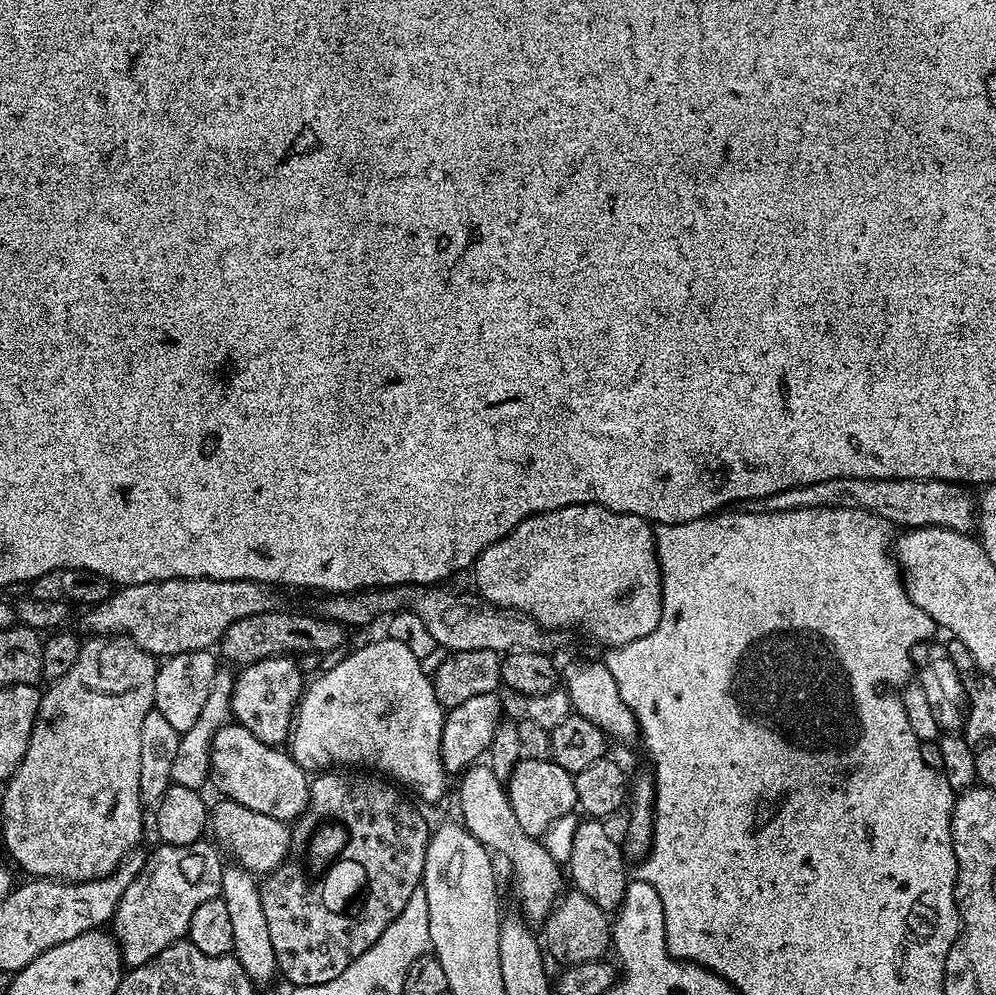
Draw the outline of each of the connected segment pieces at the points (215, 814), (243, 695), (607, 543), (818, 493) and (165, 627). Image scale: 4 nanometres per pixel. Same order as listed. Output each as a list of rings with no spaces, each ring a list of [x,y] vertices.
[[[220,798],[217,801],[210,808],[210,832],[211,835],[216,835],[215,843],[225,853],[228,851],[239,867],[253,874],[267,874],[289,859],[292,833],[285,821],[270,818],[267,814],[258,814],[254,810],[246,810],[246,806],[233,800]]]
[[[291,655],[268,657],[241,667],[232,682],[232,715],[235,723],[250,730],[258,742],[283,745],[289,739],[294,711],[305,687],[305,673]]]
[[[571,504],[562,506],[558,510],[540,512],[537,516],[528,516],[506,538],[494,542],[476,559],[474,573],[476,572],[475,591],[483,596],[488,603],[496,608],[509,608],[537,620],[542,627],[549,630],[569,630],[577,628],[585,632],[596,644],[608,644],[609,649],[621,648],[624,644],[634,642],[638,638],[646,638],[658,626],[662,618],[662,582],[660,581],[660,559],[656,556],[656,534],[653,525],[641,516],[615,512],[597,504]]]
[[[830,478],[830,482],[814,482],[778,494],[763,496],[755,501],[758,512],[785,512],[802,508],[857,508],[881,516],[893,526],[907,530],[918,527],[946,527],[950,530],[971,533],[978,524],[978,504],[963,484],[949,484],[946,480],[879,480],[878,478]]]
[[[155,580],[145,584],[130,584],[117,587],[100,604],[91,605],[85,611],[88,613],[84,616],[84,628],[92,636],[126,636],[128,639],[133,640],[139,648],[146,650],[150,655],[157,658],[167,658],[178,654],[186,654],[187,652],[206,652],[215,649],[219,645],[222,634],[226,634],[226,630],[230,630],[230,626],[234,626],[234,622],[238,622],[238,618],[250,618],[250,614],[277,611],[276,596],[272,592],[275,591],[271,587],[257,584],[254,580]]]

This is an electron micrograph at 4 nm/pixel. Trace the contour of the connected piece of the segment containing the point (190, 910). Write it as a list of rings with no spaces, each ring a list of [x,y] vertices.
[[[203,840],[190,846],[160,844],[156,848],[122,894],[110,921],[111,933],[120,947],[121,961],[129,969],[144,965],[166,946],[185,939],[194,911],[203,902],[217,899],[221,892],[225,867],[219,849],[211,841]]]

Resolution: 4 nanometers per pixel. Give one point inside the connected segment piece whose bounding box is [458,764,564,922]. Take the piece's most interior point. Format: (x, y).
(483, 801)

